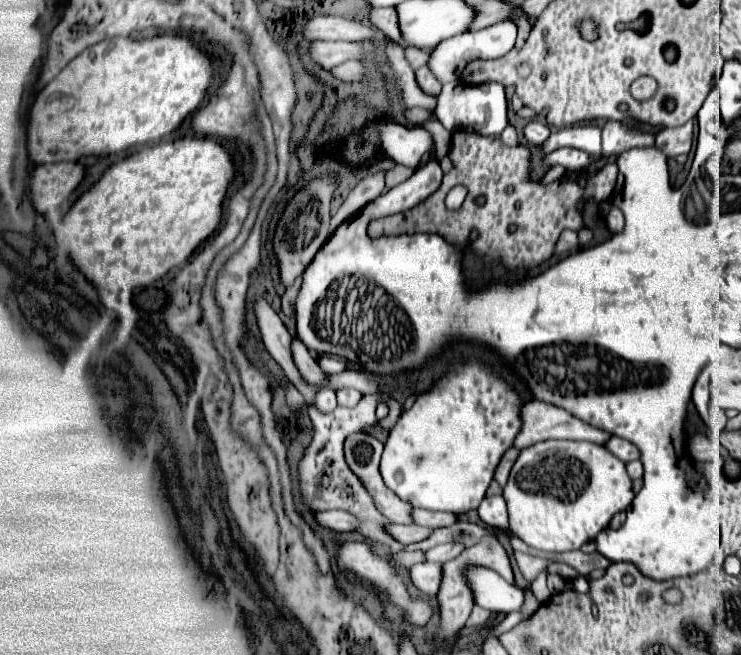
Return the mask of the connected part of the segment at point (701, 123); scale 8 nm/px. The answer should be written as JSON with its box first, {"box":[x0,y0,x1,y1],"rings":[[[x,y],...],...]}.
{"box":[698,90,724,132],"rings":[[[716,90],[710,92],[710,96],[706,98],[704,106],[698,112],[698,128],[700,128],[700,132],[722,132],[722,128],[724,128]]]}

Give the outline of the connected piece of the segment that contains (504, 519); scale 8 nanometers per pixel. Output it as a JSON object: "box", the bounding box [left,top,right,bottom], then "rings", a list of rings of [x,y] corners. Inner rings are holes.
{"box":[478,496,508,530],"rings":[[[486,496],[478,508],[478,514],[484,524],[506,530],[508,528],[508,514],[506,514],[506,502],[502,496]]]}

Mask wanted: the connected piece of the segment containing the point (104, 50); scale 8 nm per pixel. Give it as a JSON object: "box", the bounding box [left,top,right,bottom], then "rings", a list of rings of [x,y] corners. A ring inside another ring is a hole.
{"box":[26,34,214,164],"rings":[[[162,34],[162,36],[154,36],[154,38],[146,38],[146,40],[130,40],[130,38],[110,38],[110,40],[102,40],[90,48],[86,48],[80,56],[76,56],[52,82],[48,82],[36,96],[30,112],[28,112],[28,126],[26,126],[26,148],[28,148],[28,158],[34,164],[48,164],[48,162],[78,162],[84,156],[110,156],[110,154],[118,154],[128,150],[130,146],[138,146],[138,144],[148,144],[148,142],[156,142],[158,138],[162,138],[164,134],[172,132],[174,128],[180,126],[180,122],[194,112],[202,98],[206,96],[206,88],[210,86],[210,80],[214,76],[214,64],[210,62],[210,58],[196,48],[196,44],[190,38],[184,36],[174,36],[174,34]]]}

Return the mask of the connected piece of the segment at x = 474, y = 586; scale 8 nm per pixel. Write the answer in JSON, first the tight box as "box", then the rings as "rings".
{"box":[464,566,524,614],"rings":[[[466,566],[464,576],[472,590],[474,604],[490,612],[508,614],[518,610],[524,602],[524,592],[514,584],[508,584],[498,572],[484,566]]]}

